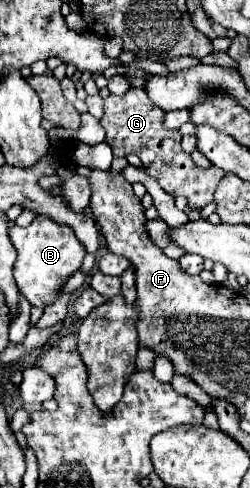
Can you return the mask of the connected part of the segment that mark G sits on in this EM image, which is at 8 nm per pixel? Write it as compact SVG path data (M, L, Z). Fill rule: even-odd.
M131 87L125 96L109 96L105 98L105 114L101 118L101 126L107 132L105 142L113 148L115 156L137 154L143 162L143 168L149 176L153 176L165 192L171 196L185 196L193 210L201 210L213 200L213 192L225 174L223 170L211 166L207 170L195 166L189 154L181 150L179 130L169 130L163 126L165 112L151 104L144 89Z

